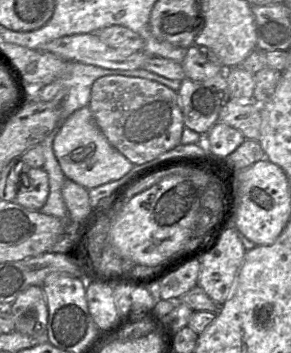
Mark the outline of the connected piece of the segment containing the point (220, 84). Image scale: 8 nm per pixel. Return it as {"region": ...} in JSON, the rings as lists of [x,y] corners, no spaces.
{"region":[[[225,70],[204,81],[185,78],[177,93],[185,127],[200,135],[219,122],[219,112],[230,99]]]}

